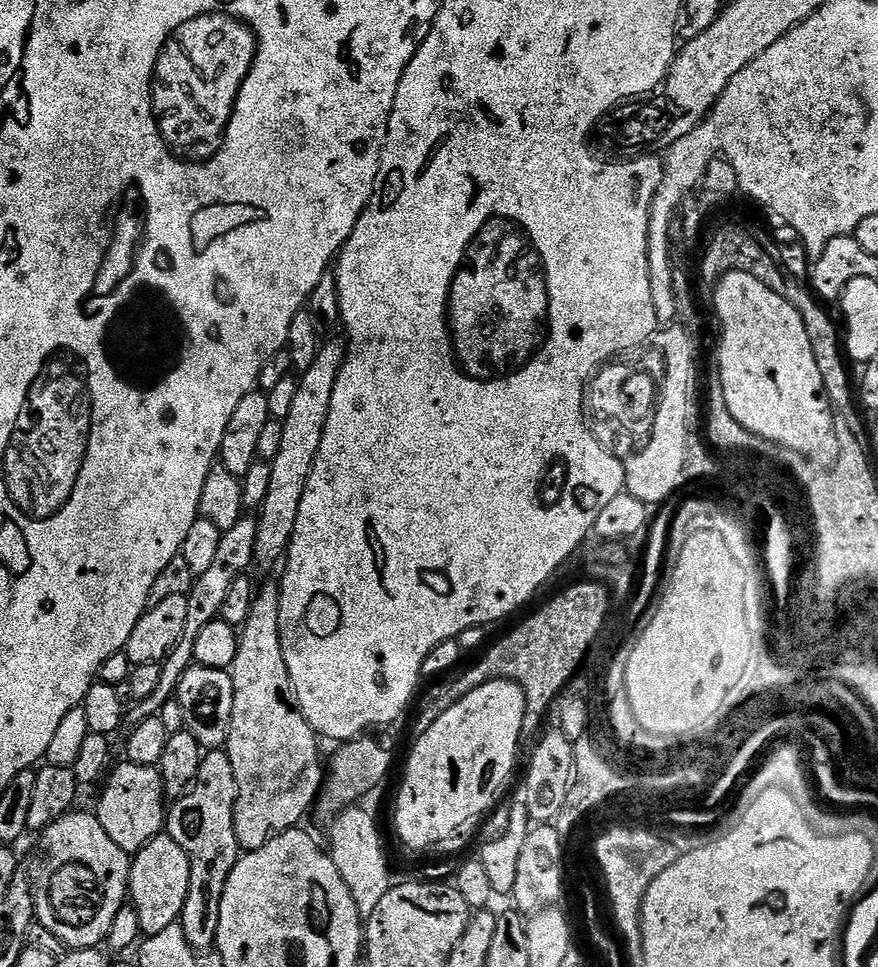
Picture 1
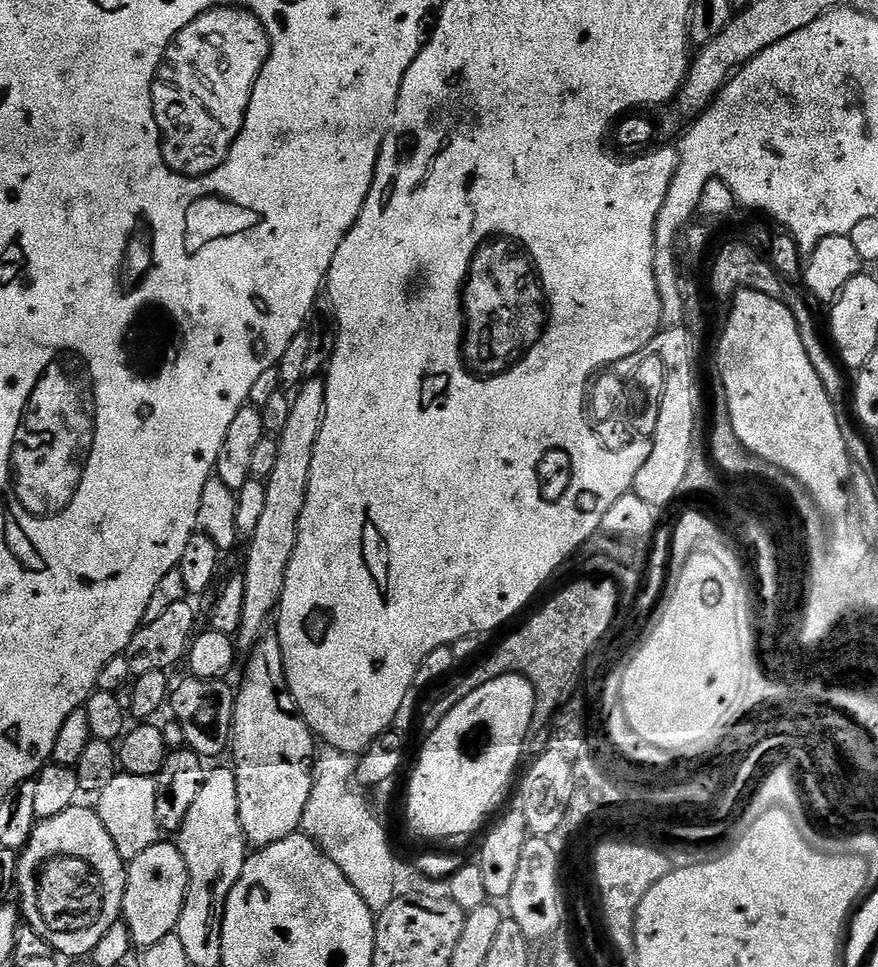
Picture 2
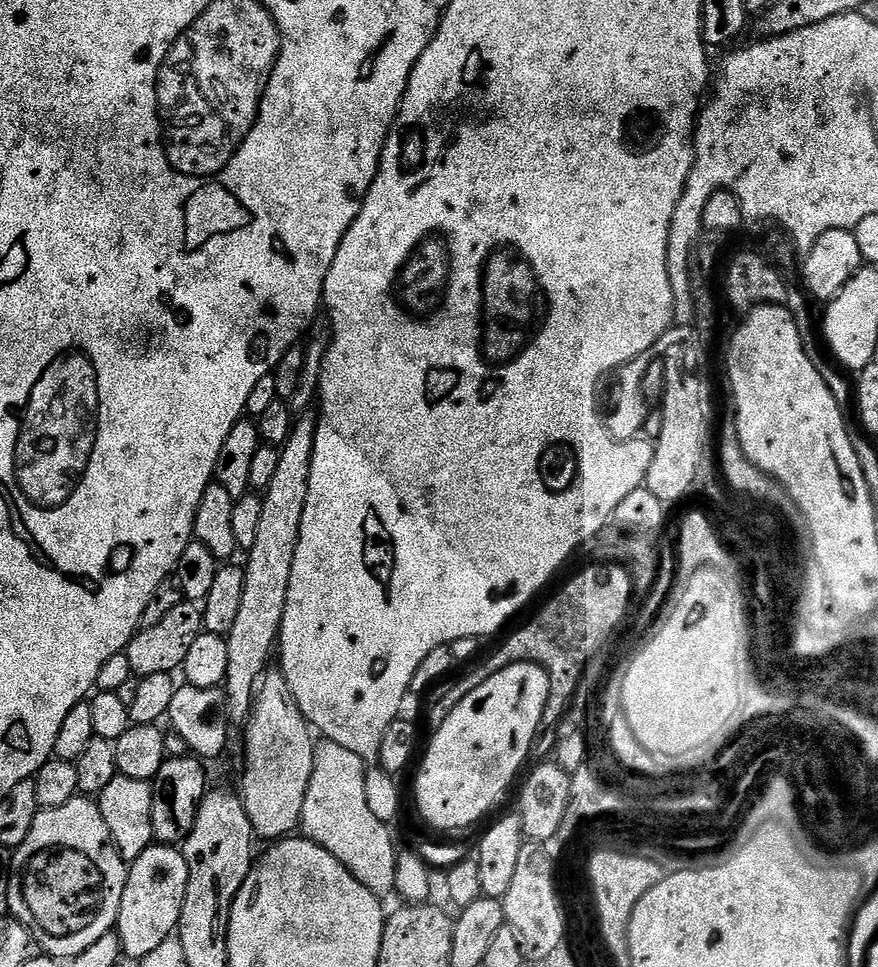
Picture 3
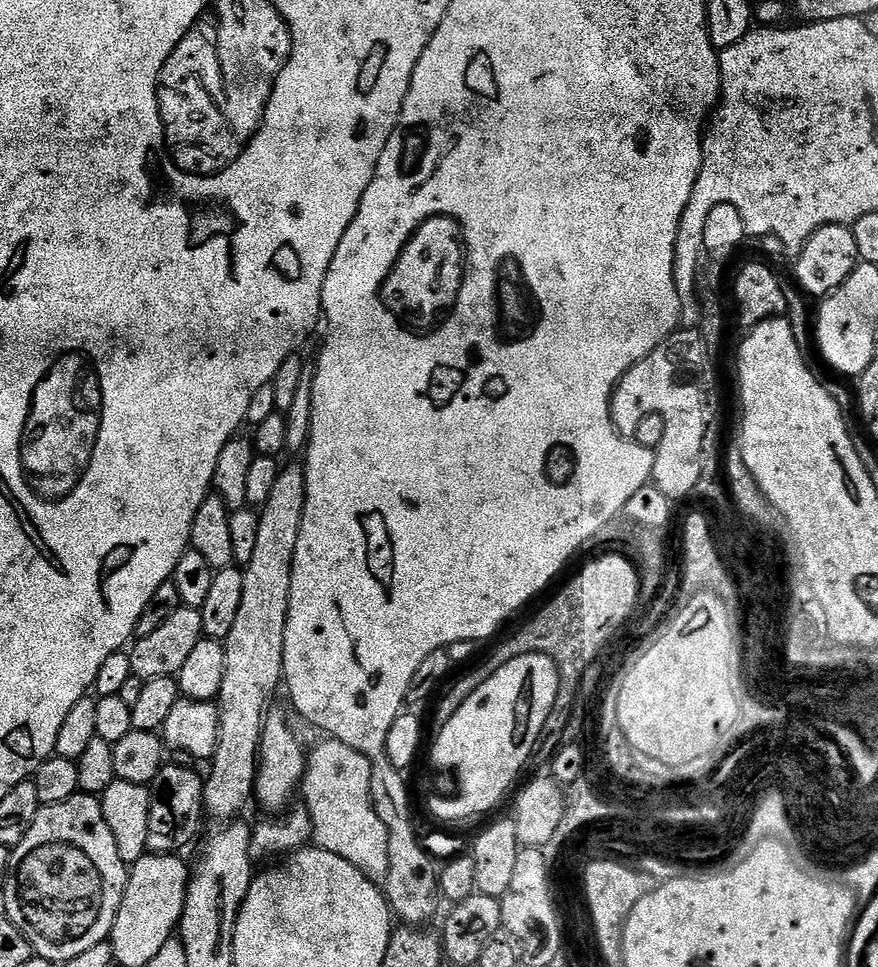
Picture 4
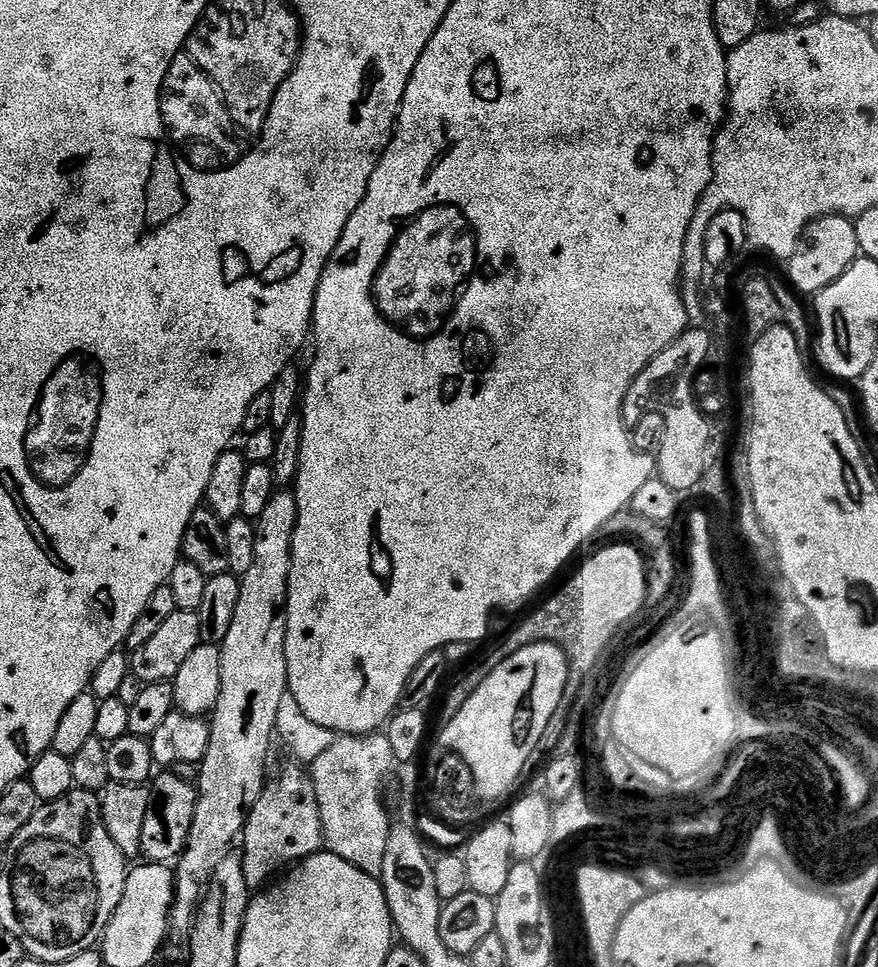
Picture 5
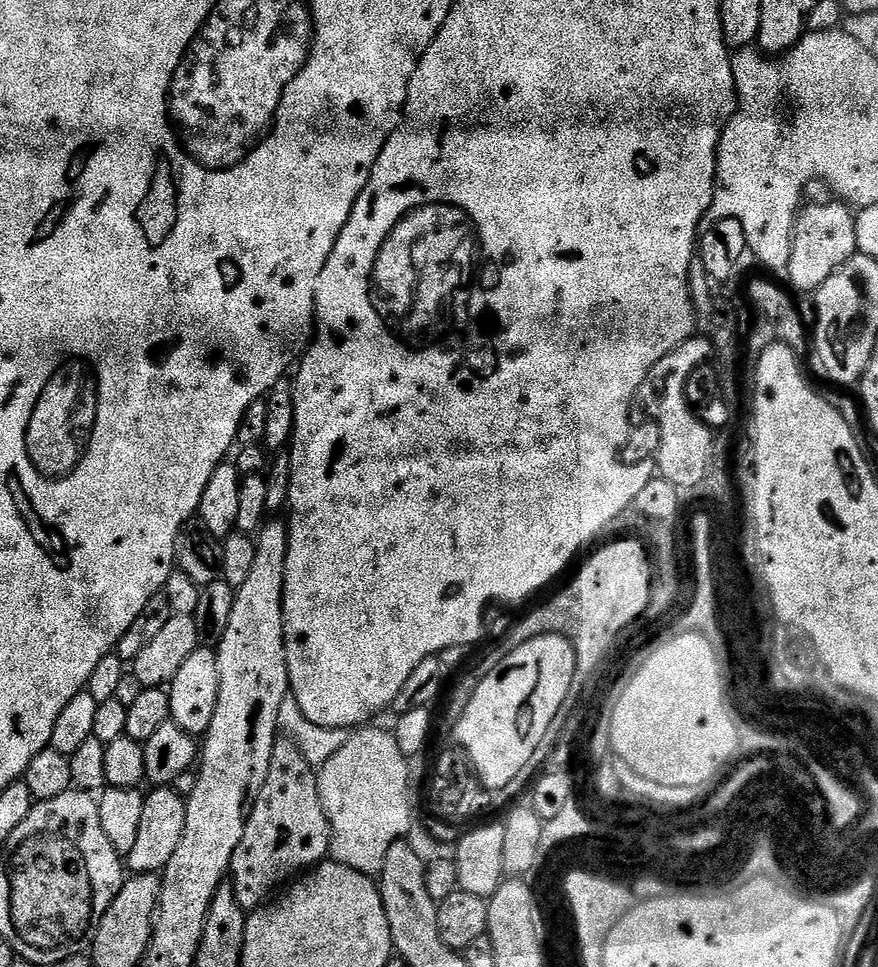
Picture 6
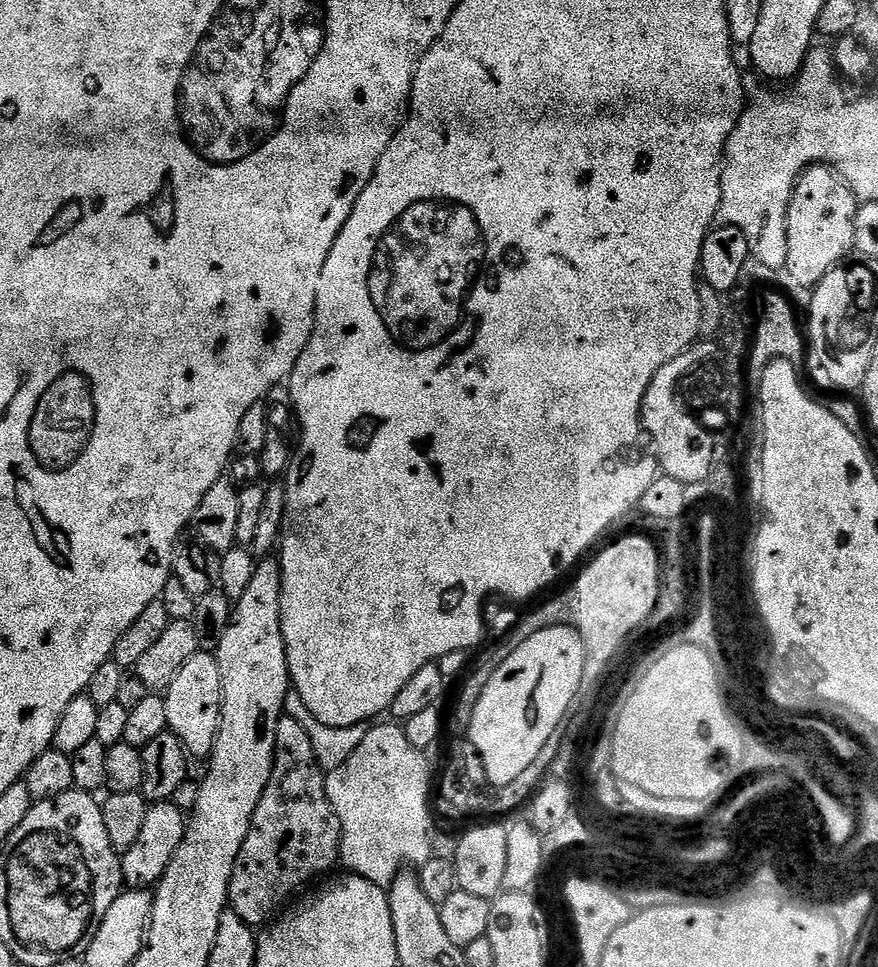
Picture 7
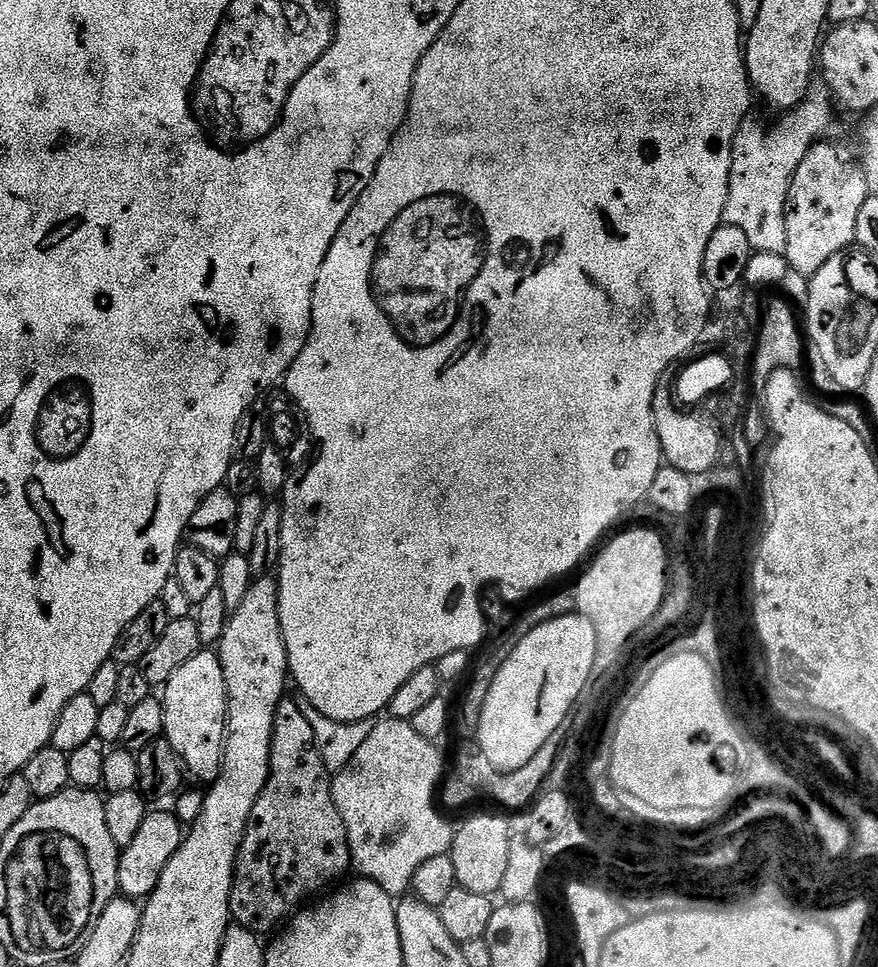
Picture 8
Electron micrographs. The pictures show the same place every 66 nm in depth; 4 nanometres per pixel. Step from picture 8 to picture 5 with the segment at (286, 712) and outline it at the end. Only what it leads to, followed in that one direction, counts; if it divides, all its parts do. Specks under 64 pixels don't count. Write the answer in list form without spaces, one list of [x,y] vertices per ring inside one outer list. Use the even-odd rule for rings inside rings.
[[[291,763],[282,765],[267,777],[262,794],[249,810],[248,820],[244,823],[244,852],[240,861],[248,887],[252,890],[263,889],[277,874],[324,848],[322,814],[318,810],[318,794],[314,794],[309,769],[299,763]]]

